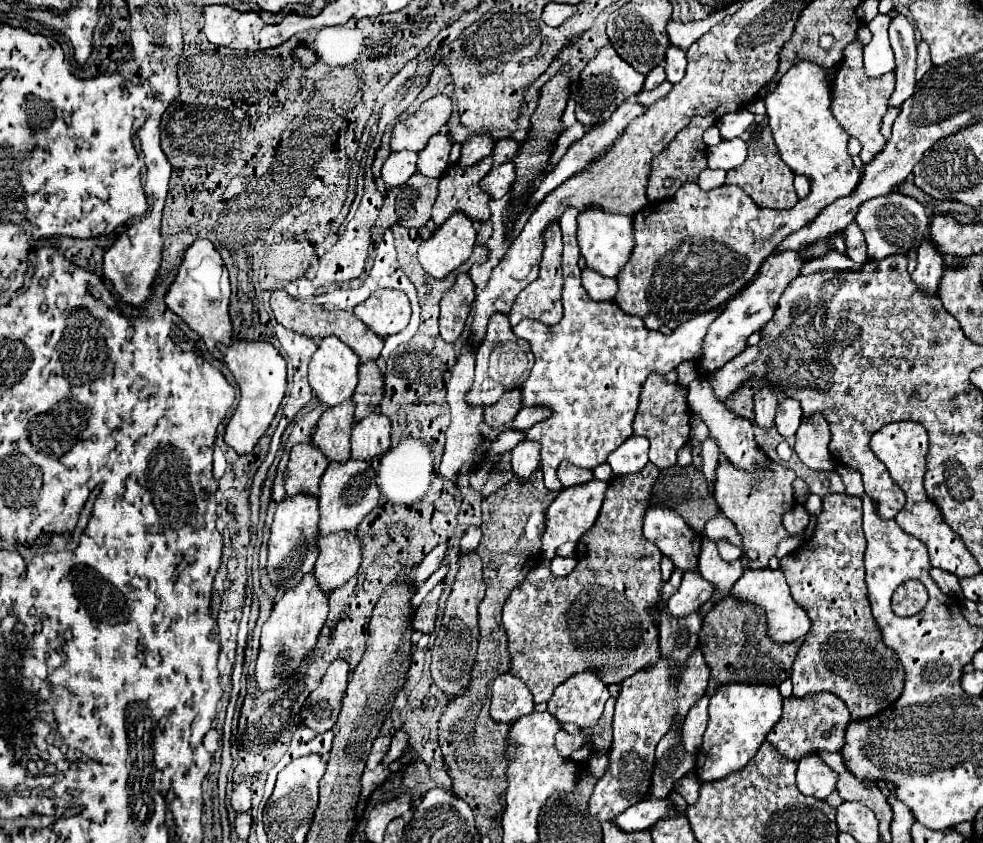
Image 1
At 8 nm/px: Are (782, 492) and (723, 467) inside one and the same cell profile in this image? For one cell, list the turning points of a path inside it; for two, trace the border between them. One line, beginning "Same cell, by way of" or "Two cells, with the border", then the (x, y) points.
Same cell, by way of (751, 481)

